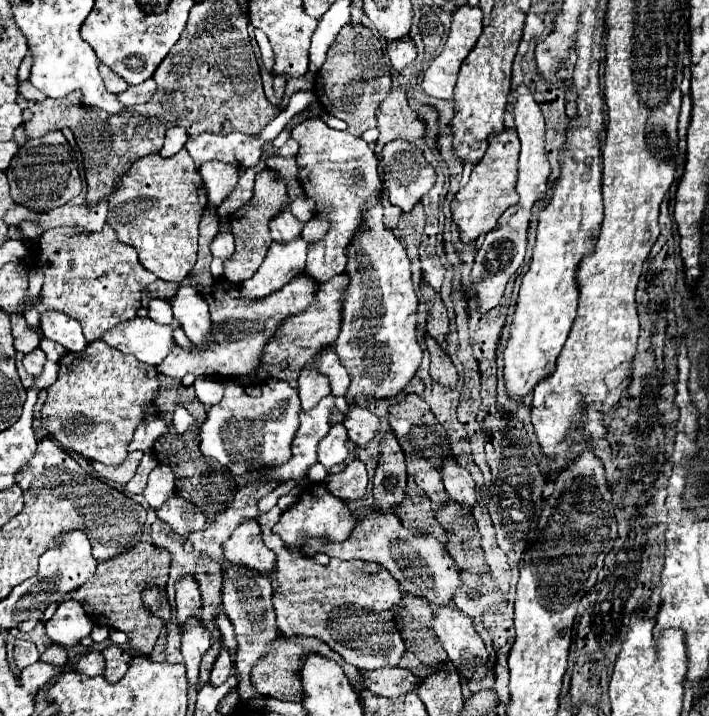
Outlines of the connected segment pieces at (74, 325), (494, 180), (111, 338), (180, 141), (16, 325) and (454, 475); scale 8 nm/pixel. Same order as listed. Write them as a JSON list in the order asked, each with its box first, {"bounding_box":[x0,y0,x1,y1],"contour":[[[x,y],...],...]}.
[{"bounding_box":[24,293,88,351],"contour":[[[28,293],[24,295],[24,305],[26,305],[26,309],[30,309],[30,305],[36,305],[36,309],[40,313],[40,325],[44,329],[46,339],[60,343],[68,351],[82,351],[88,345],[88,341],[82,335],[82,327],[80,327],[80,323],[76,319],[68,317],[62,311],[42,309],[44,305],[40,303],[40,297],[34,299]]]},{"bounding_box":[452,131,520,243],"contour":[[[502,131],[488,141],[488,149],[480,165],[472,169],[470,181],[466,187],[462,187],[454,201],[452,201],[452,221],[458,225],[460,239],[462,243],[472,243],[480,235],[490,233],[492,229],[498,229],[502,213],[516,205],[518,193],[516,193],[516,163],[518,163],[518,151],[520,151],[520,141],[514,131]]]},{"bounding_box":[100,317,180,365],"contour":[[[134,317],[134,321],[112,327],[100,341],[122,353],[136,355],[142,363],[160,365],[174,345],[172,331],[176,327],[180,327],[178,321],[174,321],[174,327],[168,327],[154,323],[150,317]]]},{"bounding_box":[160,127,188,157],"contour":[[[172,127],[166,131],[166,143],[160,151],[162,157],[172,157],[176,155],[188,141],[188,135],[186,135],[186,129],[184,127]]]},{"bounding_box":[12,313,42,353],"contour":[[[12,313],[12,333],[14,333],[14,349],[20,353],[28,353],[28,341],[40,341],[42,333],[40,329],[34,329],[26,323],[24,315]]]},{"bounding_box":[440,459,478,507],"contour":[[[444,459],[440,471],[450,499],[460,501],[466,507],[472,507],[478,501],[472,475],[464,467],[460,467],[454,459]]]}]

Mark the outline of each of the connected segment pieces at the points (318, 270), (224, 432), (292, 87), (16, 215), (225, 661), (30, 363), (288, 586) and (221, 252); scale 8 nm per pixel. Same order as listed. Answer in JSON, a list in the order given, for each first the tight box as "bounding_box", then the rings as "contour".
[{"bounding_box":[292,117,384,283],"contour":[[[310,117],[296,125],[292,139],[300,143],[300,151],[296,155],[300,185],[304,187],[304,193],[316,201],[316,215],[330,221],[328,233],[320,241],[308,245],[306,261],[306,273],[318,283],[326,283],[332,277],[344,273],[348,263],[346,247],[354,233],[360,229],[366,209],[380,201],[384,187],[380,165],[374,149],[364,139],[348,131],[330,129],[320,117]]]},{"bounding_box":[200,379,298,475],"contour":[[[227,379],[224,387],[224,401],[208,409],[208,417],[200,425],[200,453],[216,459],[234,475],[272,469],[286,463],[292,457],[290,443],[298,429],[298,391],[280,381],[264,383],[262,397],[248,396],[232,379]]]},{"bounding_box":[284,79,312,109],"contour":[[[288,79],[288,85],[286,85],[286,101],[284,101],[284,109],[288,107],[288,101],[290,101],[290,95],[292,93],[298,93],[298,91],[312,91],[312,83],[304,81],[304,79]]]},{"bounding_box":[4,205,36,227],"contour":[[[16,205],[16,209],[12,209],[12,213],[8,213],[8,217],[4,217],[4,221],[8,221],[8,227],[12,227],[12,225],[18,225],[22,219],[32,219],[34,221],[34,215],[36,213],[30,213],[28,209]]]},{"bounding_box":[210,649,232,685],"contour":[[[220,649],[220,655],[216,657],[212,671],[210,671],[210,683],[212,685],[222,685],[226,681],[226,677],[232,673],[232,659],[228,649]]]},{"bounding_box":[24,349,46,375],"contour":[[[34,349],[32,353],[24,355],[24,369],[30,373],[30,375],[38,375],[42,371],[42,365],[46,361],[46,355],[42,349]]]},{"bounding_box":[258,507,404,669],"contour":[[[274,507],[268,513],[258,517],[258,523],[262,527],[262,537],[268,549],[276,553],[276,587],[272,593],[272,603],[276,611],[276,627],[286,637],[302,635],[302,637],[318,637],[326,645],[330,645],[332,651],[340,653],[344,661],[352,663],[358,669],[380,669],[380,667],[396,667],[402,653],[404,653],[404,641],[394,625],[394,607],[402,599],[398,581],[378,563],[366,563],[366,561],[342,561],[342,559],[330,559],[328,565],[320,565],[314,557],[306,557],[298,549],[288,549],[280,537],[272,531],[272,527],[280,519],[280,509]]]},{"bounding_box":[210,229,234,259],"contour":[[[220,229],[218,235],[214,237],[214,241],[210,243],[210,251],[214,257],[220,257],[220,259],[228,259],[232,253],[234,253],[234,237],[228,229]]]}]

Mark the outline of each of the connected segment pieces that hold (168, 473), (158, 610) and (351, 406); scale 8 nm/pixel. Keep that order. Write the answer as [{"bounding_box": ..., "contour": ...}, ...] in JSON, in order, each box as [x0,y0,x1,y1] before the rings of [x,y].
[{"bounding_box":[144,465,174,509],"contour":[[[156,465],[148,477],[144,499],[152,509],[158,509],[174,493],[174,475],[168,465]]]},{"bounding_box":[142,585,170,621],"contour":[[[148,585],[142,593],[142,601],[146,605],[146,609],[150,613],[154,613],[156,617],[160,617],[162,621],[170,619],[170,605],[168,605],[168,595],[164,591],[160,591],[160,587],[156,585]]]},{"bounding_box":[342,401,380,447],"contour":[[[354,401],[348,403],[348,413],[342,421],[342,425],[348,431],[348,439],[360,447],[366,447],[374,437],[378,435],[380,421],[376,415],[372,415],[366,407],[356,405]]]}]

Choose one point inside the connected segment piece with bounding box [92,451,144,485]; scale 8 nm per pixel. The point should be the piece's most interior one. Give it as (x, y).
(122, 473)

